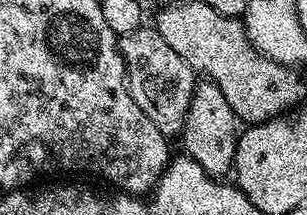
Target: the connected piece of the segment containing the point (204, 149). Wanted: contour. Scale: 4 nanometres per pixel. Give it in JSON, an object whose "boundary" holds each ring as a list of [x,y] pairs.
{"boundary":[[[195,82],[192,101],[188,107],[188,117],[184,121],[184,129],[180,136],[181,150],[184,154],[194,159],[196,165],[204,169],[204,173],[215,177],[229,176],[234,169],[234,154],[239,134],[240,127],[236,122],[234,110],[225,100],[224,93],[220,93],[215,83]]]}

